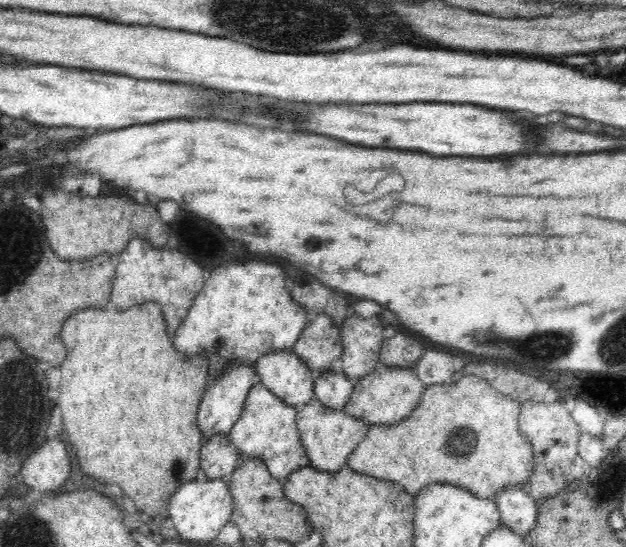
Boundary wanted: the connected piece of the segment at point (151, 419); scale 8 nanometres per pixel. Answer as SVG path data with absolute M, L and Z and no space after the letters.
M148 301L143 304L137 304L127 309L88 309L88 311L76 311L68 321L63 323L60 339L68 357L62 363L62 387L60 387L60 397L58 397L58 407L62 413L62 421L66 427L66 435L68 435L67 445L76 449L78 455L78 465L82 469L84 475L96 479L96 481L104 481L104 483L114 483L118 485L124 495L128 495L136 509L140 509L140 513L147 513L151 519L152 525L160 523L169 516L169 501L176 493L176 488L180 484L188 483L189 480L201 478L199 469L201 447L204 444L204 438L197 424L197 411L199 405L209 384L210 375L208 375L207 356L204 351L200 351L200 355L192 355L192 357L180 354L172 345L172 338L167 334L167 327L164 324L164 318L160 311L160 306L156 302Z

